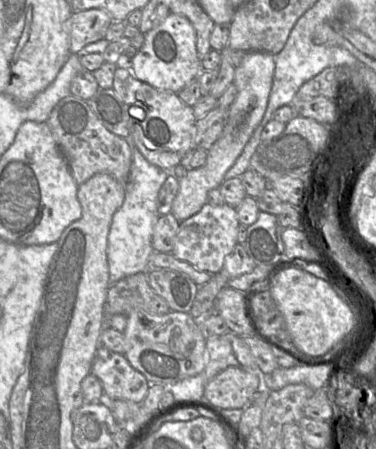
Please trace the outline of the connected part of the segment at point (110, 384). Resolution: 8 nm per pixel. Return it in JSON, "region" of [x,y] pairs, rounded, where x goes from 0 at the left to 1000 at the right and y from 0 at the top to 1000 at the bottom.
{"region":[[[263,771],[242,820],[271,853],[274,873],[298,891],[340,891],[375,898],[388,884],[399,853],[359,824],[324,788]]]}

